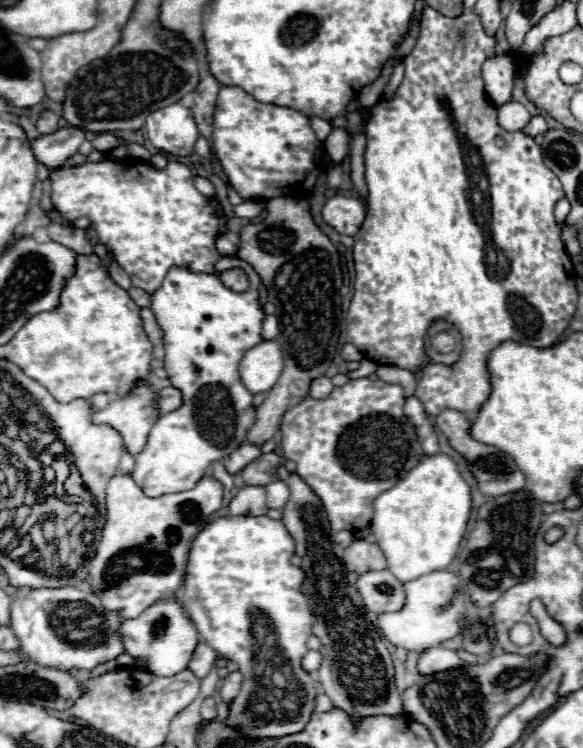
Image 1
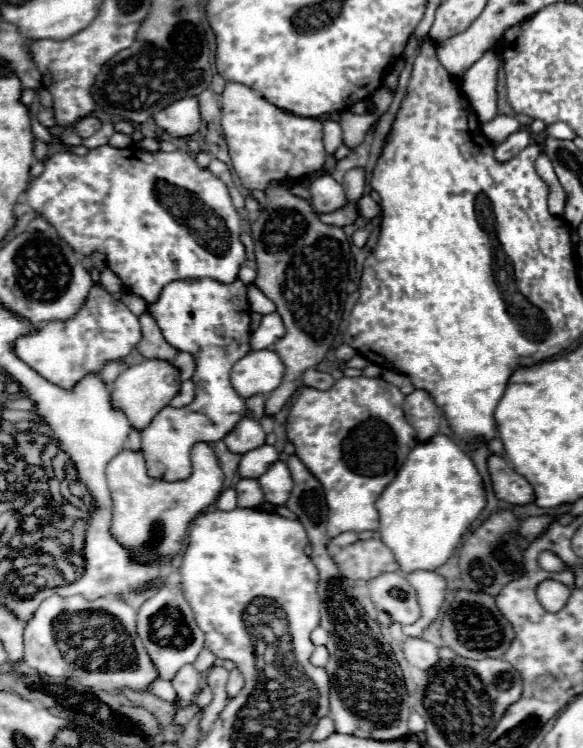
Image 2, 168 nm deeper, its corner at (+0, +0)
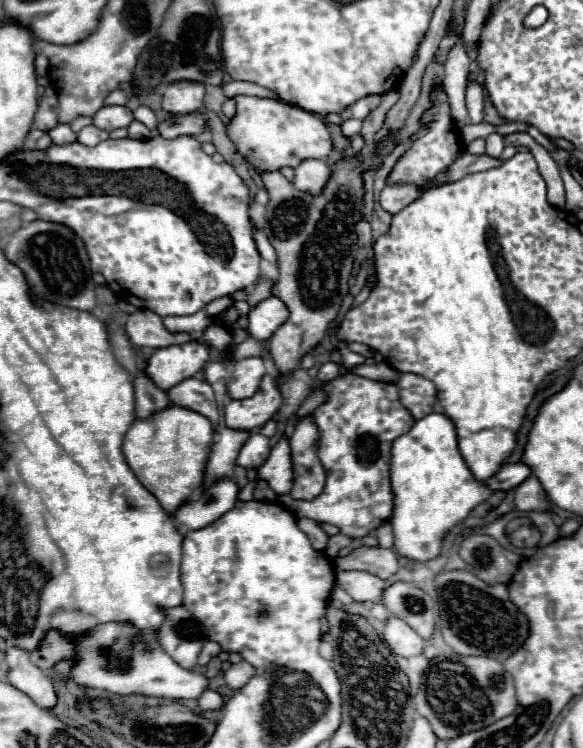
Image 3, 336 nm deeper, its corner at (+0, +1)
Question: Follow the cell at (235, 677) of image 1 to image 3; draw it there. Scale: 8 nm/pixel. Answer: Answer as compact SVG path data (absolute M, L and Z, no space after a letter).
M240 661L238 665L232 665L226 673L224 673L224 679L226 679L226 685L232 689L232 691L238 691L240 687L246 685L246 681L254 675L254 667L248 665L246 661Z

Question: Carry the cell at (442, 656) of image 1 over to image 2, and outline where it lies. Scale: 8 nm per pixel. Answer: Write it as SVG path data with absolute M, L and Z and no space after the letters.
M404 638L402 652L412 666L422 668L422 670L432 668L432 664L436 664L436 660L438 660L438 646L434 646L432 642L426 642L422 638Z

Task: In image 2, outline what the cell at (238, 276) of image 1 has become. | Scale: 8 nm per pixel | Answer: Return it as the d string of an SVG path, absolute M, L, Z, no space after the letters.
M106 144L88 150L84 156L56 152L44 160L44 172L30 180L26 204L44 216L78 254L102 252L108 268L122 280L124 288L146 300L146 304L154 304L162 288L174 280L212 278L232 284L246 262L246 248L240 240L242 220L226 184L208 168L200 168L194 154L184 150L146 152L136 146L114 148Z

